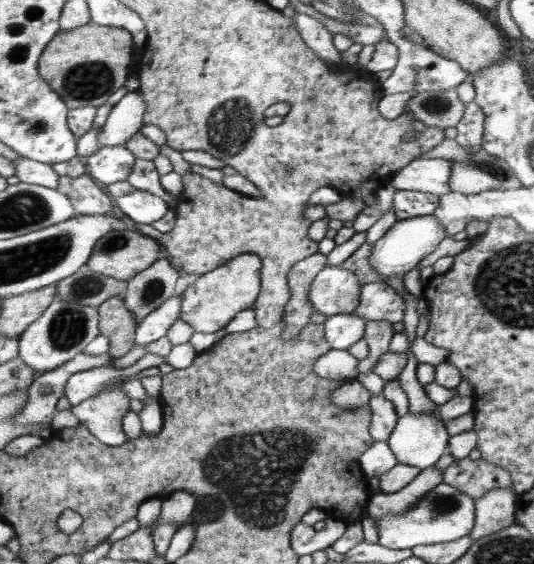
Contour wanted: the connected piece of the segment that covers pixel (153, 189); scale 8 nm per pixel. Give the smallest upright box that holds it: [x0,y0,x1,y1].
[128,158,177,209]

